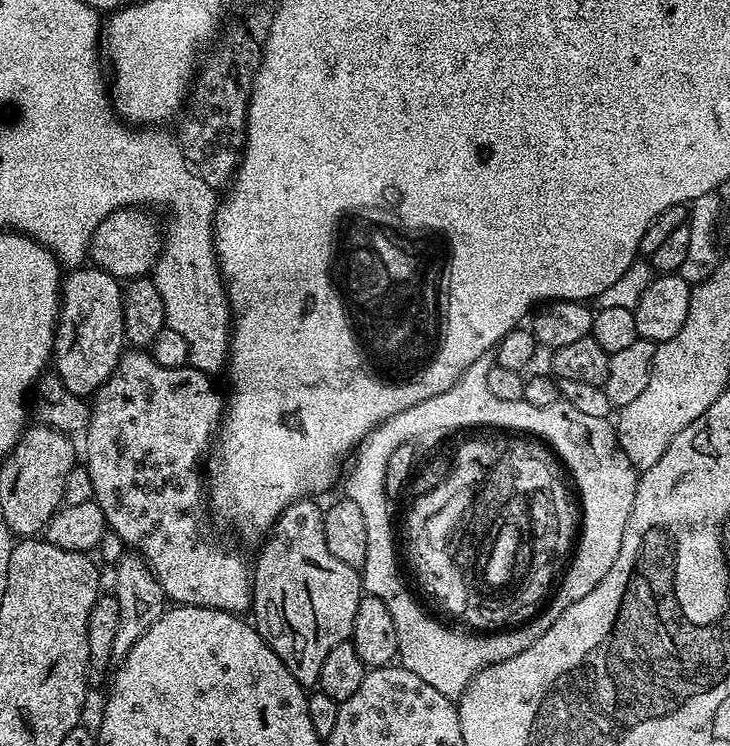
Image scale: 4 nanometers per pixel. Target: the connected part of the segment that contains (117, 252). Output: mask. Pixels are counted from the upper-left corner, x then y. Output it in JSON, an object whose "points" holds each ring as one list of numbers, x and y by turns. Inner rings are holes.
{"points":[[143,207,119,208,114,210,94,230,92,240,88,243,87,259,115,280,127,282,148,276,160,255,162,228,151,216,151,211]]}

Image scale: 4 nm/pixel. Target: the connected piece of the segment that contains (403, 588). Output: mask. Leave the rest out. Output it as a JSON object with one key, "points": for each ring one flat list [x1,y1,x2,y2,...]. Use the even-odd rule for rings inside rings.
{"points":[[488,356,478,358,462,373,458,382,450,386,450,390,434,394,434,398,426,398,426,402,418,402,416,406,410,406,382,422,360,443,342,480,343,495,358,502,362,515,366,518,368,545,362,569,362,588,367,595,382,598,382,602,386,602,386,610,390,610,390,618,394,618,394,630,398,630,399,663,410,670,410,674,418,674,422,682,434,686,434,690,453,698,459,697,468,683,486,666,497,664,500,660,509,660,514,658,514,654,526,650,530,642,554,626,566,606,574,606,578,598,586,598,586,594,590,594,590,590,594,590,594,586,606,578,606,573,610,566,614,566,614,558,618,558,618,550,622,546,622,534,634,506,638,479,638,470,630,458,626,458,622,446,616,443,616,429,607,419,582,414,565,402,557,402,554,406,530,406,530,402,523,399,505,402,490,391,490,386,486,386,489,367],[475,424,485,424,488,428,513,428,516,431,513,433,527,434,547,444,562,461,563,467,567,471,569,468,576,479,580,504,584,507,584,524,582,520,582,531,570,556,572,565,569,566,564,581,562,576,555,585,550,596,552,604,543,605,544,612,537,611,527,622,495,634,463,636,462,633,431,620,420,609,419,602,412,600,407,586,400,581,400,568,396,565,396,532,392,529,394,513,389,508,384,508,384,476,390,462,388,452,392,452,400,440,405,440,408,436,433,436,440,442,451,432,456,432,459,428,472,428]]}

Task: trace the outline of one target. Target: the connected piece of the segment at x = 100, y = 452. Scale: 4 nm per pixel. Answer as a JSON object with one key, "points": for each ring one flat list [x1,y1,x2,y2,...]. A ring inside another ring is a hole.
{"points":[[125,351,124,355,120,357,118,366,114,366,114,374,110,374,110,378,106,378,104,385,91,397,90,407,92,413,88,419,88,426,82,433,82,439,84,439,84,448,82,444,82,460,90,474,90,482,94,482,95,502,102,510,109,529,116,532,118,538,122,538,122,542,133,553,138,554,147,562,148,569,154,574,158,586,162,588,165,597,173,605,189,604,190,606,217,608,223,612,244,614,252,607,252,578,249,561,247,564,238,553,231,552,228,549,226,541,212,536,207,522,204,521,204,508,206,510,206,480,202,475,202,461,205,459,209,449,213,447,214,437,217,435,220,422,224,418,224,409,226,407,225,397,222,395,222,392,219,392,212,385,212,380,213,377,209,373,191,366,182,368,158,366,158,362,154,362,154,358,147,351]]}

